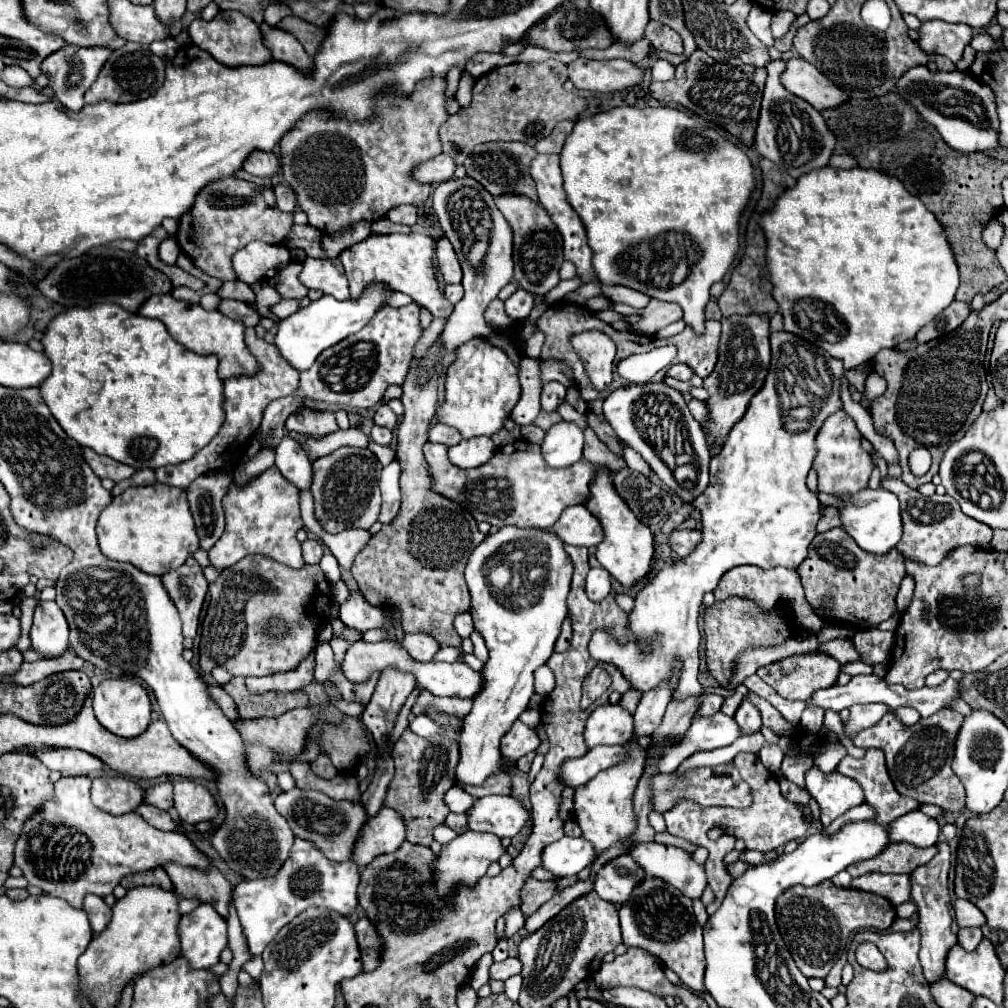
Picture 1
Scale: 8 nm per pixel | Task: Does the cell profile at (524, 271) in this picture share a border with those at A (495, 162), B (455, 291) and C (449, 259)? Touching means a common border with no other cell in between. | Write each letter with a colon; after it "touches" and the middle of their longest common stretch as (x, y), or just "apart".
A: touches (519, 195)
B: apart
C: apart

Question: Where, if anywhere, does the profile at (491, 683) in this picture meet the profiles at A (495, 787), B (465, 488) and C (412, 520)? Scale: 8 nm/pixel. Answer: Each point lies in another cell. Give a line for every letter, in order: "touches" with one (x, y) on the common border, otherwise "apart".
A: touches (483, 782)
B: touches (523, 527)
C: touches (464, 573)

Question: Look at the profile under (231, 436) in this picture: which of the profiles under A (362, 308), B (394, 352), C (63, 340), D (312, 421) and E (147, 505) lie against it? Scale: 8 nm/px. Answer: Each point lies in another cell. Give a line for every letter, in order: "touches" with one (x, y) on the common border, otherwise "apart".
A: touches (286, 359)
B: touches (276, 399)
C: touches (213, 436)
D: apart
E: touches (171, 485)

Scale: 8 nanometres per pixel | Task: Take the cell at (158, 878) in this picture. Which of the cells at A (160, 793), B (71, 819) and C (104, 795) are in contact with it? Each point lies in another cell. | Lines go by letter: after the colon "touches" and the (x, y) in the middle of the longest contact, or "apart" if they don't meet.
A: apart
B: touches (139, 871)
C: apart

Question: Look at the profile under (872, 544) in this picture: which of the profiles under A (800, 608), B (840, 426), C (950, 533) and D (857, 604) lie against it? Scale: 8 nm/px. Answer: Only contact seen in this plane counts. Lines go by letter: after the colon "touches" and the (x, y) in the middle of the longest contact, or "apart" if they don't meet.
A: apart
B: touches (854, 493)
C: touches (900, 510)
D: touches (862, 547)

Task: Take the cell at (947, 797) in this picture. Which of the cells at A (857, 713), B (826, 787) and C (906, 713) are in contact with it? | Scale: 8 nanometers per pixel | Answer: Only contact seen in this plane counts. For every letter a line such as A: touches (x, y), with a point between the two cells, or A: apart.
A: touches (870, 726)
B: apart
C: touches (903, 722)

